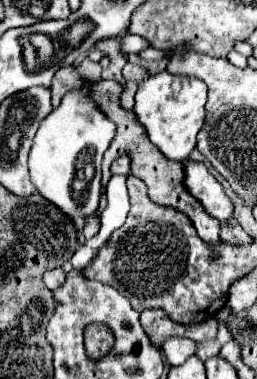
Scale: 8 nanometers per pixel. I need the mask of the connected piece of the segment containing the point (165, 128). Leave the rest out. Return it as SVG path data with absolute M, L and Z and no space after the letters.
M161 71L139 85L135 93L135 115L145 127L149 141L167 159L185 161L197 145L197 133L201 131L205 119L205 101L207 85L201 79Z

